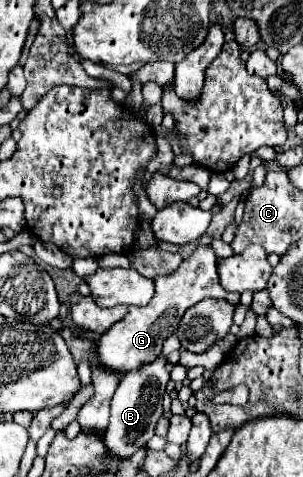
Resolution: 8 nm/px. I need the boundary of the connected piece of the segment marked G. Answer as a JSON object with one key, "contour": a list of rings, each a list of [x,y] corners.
{"contour":[[[200,245],[178,267],[176,273],[168,277],[156,277],[154,297],[146,307],[128,307],[128,313],[122,321],[114,323],[106,333],[102,333],[102,337],[94,339],[94,351],[98,355],[98,363],[120,375],[140,369],[142,365],[154,363],[162,355],[162,343],[176,331],[186,309],[208,297],[230,300],[232,296],[220,285],[218,257],[214,255],[212,247]]]}

